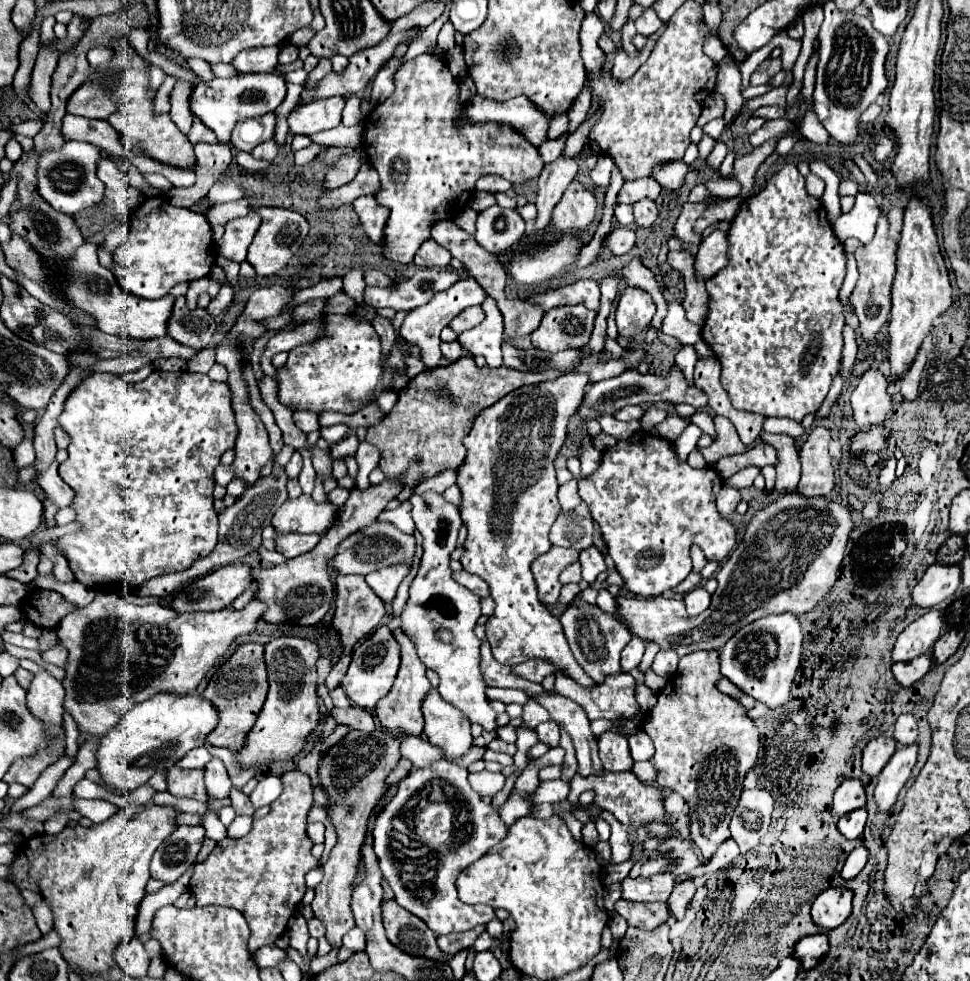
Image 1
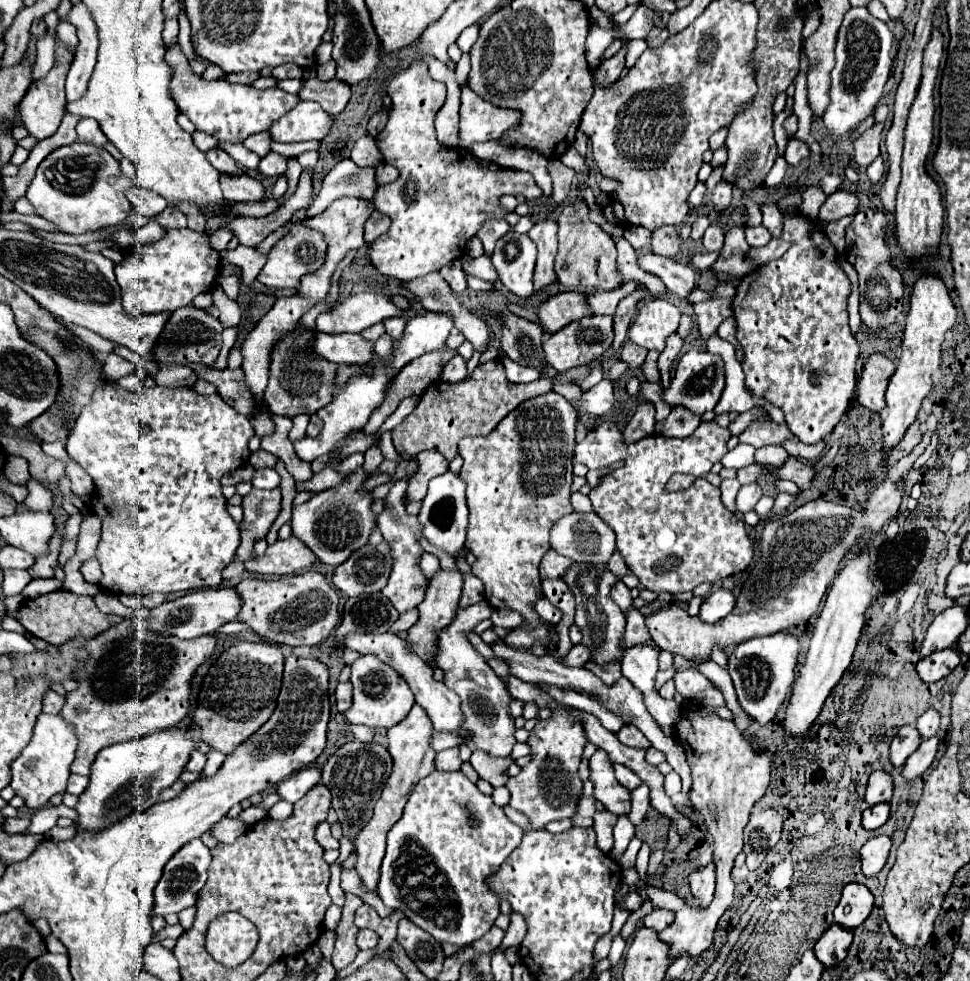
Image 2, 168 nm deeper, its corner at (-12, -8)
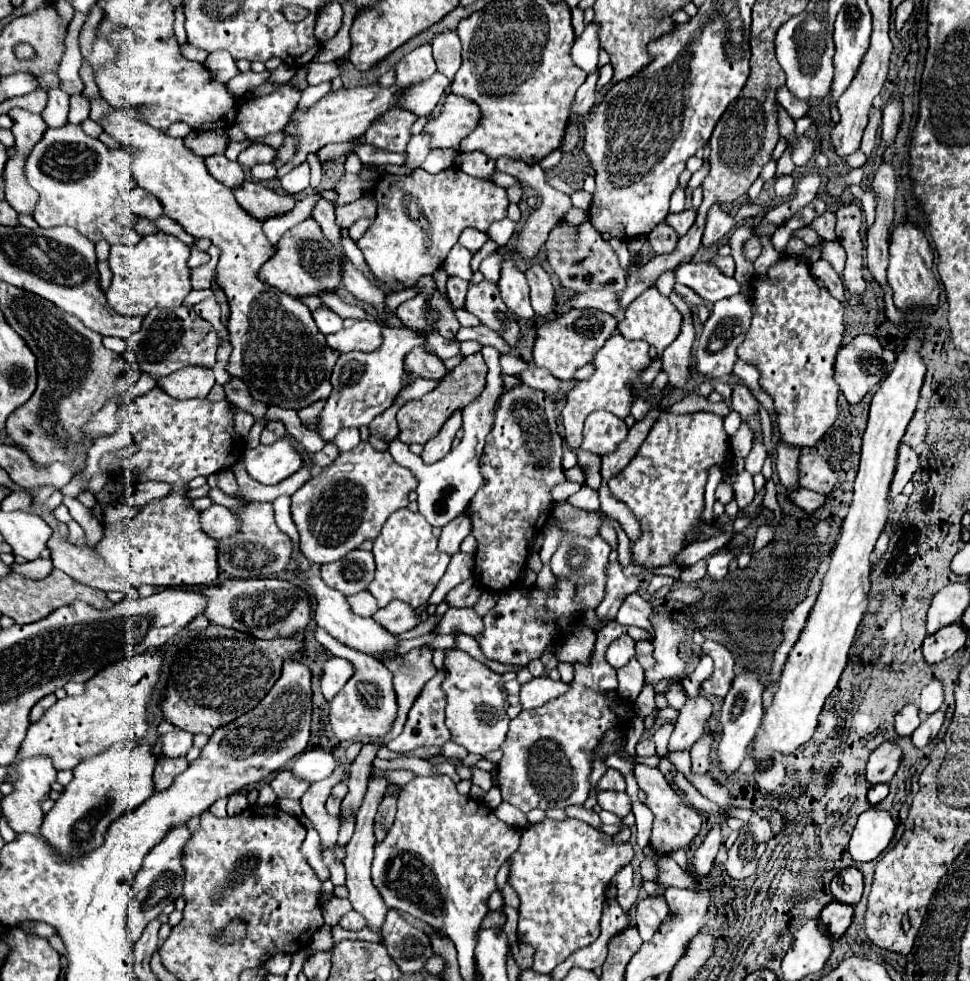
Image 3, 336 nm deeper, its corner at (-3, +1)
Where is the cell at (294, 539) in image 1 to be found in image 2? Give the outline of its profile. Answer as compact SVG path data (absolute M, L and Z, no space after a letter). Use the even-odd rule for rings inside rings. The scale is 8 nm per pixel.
M291 536L287 540L277 540L275 544L267 546L263 556L255 556L243 566L247 572L259 576L287 576L301 574L315 562L317 558L311 556L311 550L299 538Z

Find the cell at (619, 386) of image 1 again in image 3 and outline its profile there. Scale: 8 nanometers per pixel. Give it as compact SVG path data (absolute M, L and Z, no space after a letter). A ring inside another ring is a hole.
M738 293L734 297L714 303L710 319L706 321L706 327L700 335L698 347L694 351L694 359L696 359L694 367L700 375L710 377L710 379L722 379L732 371L732 365L736 361L736 347L740 345L740 341L744 339L744 333L750 327L750 317L752 317L752 309L750 309L750 303L744 293Z

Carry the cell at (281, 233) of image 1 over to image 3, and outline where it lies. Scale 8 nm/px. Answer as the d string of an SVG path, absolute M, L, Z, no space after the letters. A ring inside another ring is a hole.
M308 217L282 235L276 245L274 257L270 257L270 261L266 261L266 265L262 265L262 269L258 271L258 279L292 297L316 295L318 291L336 291L338 287L342 287L340 253L332 247L332 243L328 249L328 241L324 239L320 225L312 217Z

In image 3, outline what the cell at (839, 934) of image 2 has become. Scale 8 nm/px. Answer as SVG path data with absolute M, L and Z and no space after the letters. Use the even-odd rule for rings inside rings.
M832 901L822 909L818 921L822 921L822 925L826 925L826 933L830 933L830 937L838 939L850 927L852 907L838 903L838 901Z

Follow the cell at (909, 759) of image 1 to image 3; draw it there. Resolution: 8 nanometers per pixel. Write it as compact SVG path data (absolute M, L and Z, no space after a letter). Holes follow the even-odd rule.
M942 711L932 713L932 715L930 715L930 717L928 717L928 719L926 719L926 721L912 733L912 737L910 737L912 745L918 747L918 749L926 747L926 745L938 735L942 723L944 723L944 713L942 713Z

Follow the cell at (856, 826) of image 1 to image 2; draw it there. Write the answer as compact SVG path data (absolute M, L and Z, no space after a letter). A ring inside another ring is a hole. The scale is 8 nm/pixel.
M881 802L881 804L869 806L863 812L863 826L867 830L877 830L887 822L887 818L889 818L889 802Z

